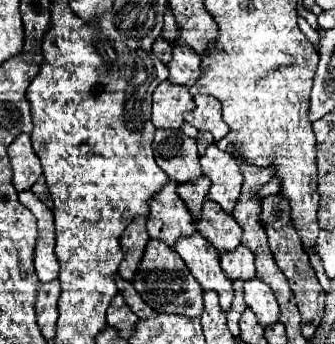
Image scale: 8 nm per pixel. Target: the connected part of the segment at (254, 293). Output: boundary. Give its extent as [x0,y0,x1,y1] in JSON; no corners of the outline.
[245,277,279,327]

